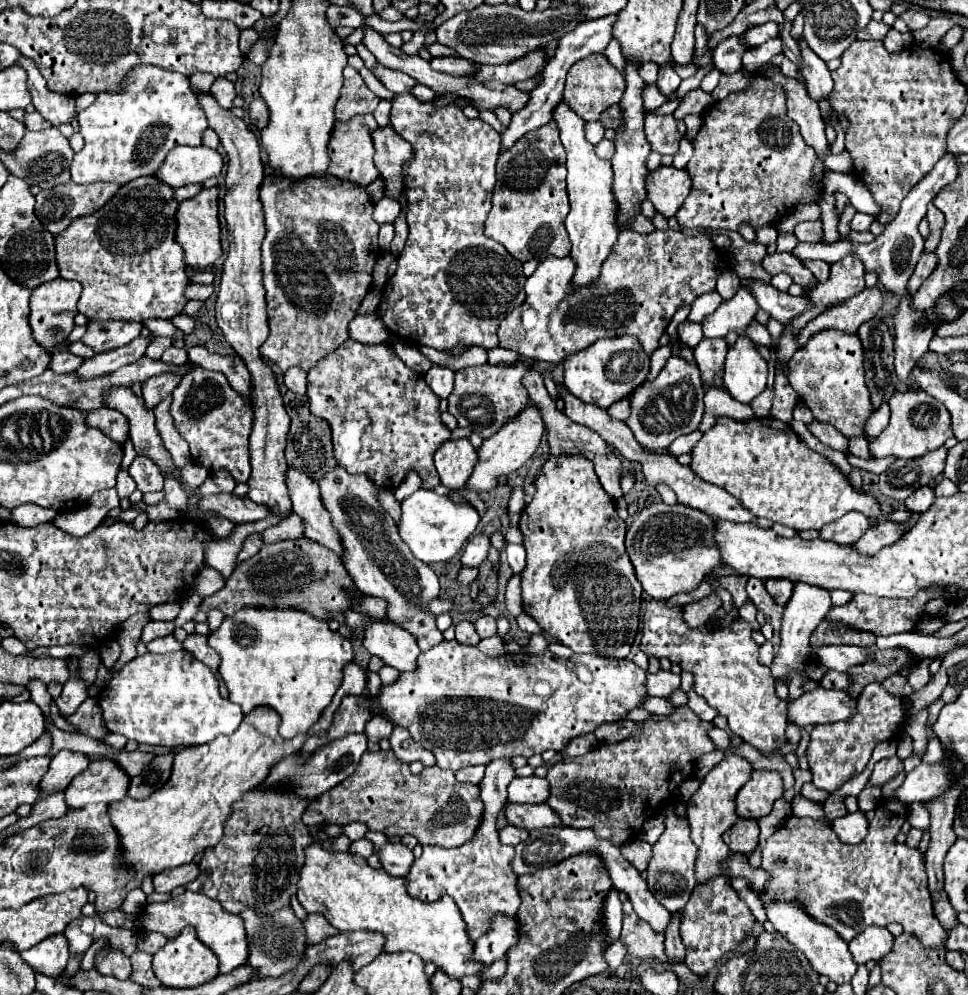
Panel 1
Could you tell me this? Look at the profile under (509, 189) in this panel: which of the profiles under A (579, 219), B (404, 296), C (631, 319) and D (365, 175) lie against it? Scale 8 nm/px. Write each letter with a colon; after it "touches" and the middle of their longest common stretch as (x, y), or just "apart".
A: touches (565, 185)
B: touches (488, 214)
C: touches (554, 257)
D: apart

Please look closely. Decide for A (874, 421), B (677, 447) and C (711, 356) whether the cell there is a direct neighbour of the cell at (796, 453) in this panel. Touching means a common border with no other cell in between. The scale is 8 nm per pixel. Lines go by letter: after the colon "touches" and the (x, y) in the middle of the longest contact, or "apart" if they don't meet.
A: apart
B: touches (696, 443)
C: apart

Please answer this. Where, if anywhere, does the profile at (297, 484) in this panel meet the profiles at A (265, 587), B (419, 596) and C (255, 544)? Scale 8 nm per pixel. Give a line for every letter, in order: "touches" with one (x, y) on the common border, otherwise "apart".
A: touches (322, 545)
B: touches (330, 518)
C: apart

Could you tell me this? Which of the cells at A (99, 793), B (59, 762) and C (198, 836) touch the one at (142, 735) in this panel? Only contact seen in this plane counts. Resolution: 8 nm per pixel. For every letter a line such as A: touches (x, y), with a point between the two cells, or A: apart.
A: apart
B: apart
C: touches (218, 736)

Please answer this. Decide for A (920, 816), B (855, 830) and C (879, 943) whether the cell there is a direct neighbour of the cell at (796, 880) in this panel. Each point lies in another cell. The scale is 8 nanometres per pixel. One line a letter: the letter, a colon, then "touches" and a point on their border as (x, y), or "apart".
A: touches (910, 804)
B: touches (849, 843)
C: touches (864, 928)

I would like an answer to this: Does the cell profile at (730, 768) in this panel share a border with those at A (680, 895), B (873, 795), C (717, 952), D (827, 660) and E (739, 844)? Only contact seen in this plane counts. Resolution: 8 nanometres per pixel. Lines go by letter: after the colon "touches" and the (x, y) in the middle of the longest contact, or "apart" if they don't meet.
A: touches (696, 849)
B: apart
C: touches (713, 879)
D: apart
E: touches (724, 832)

